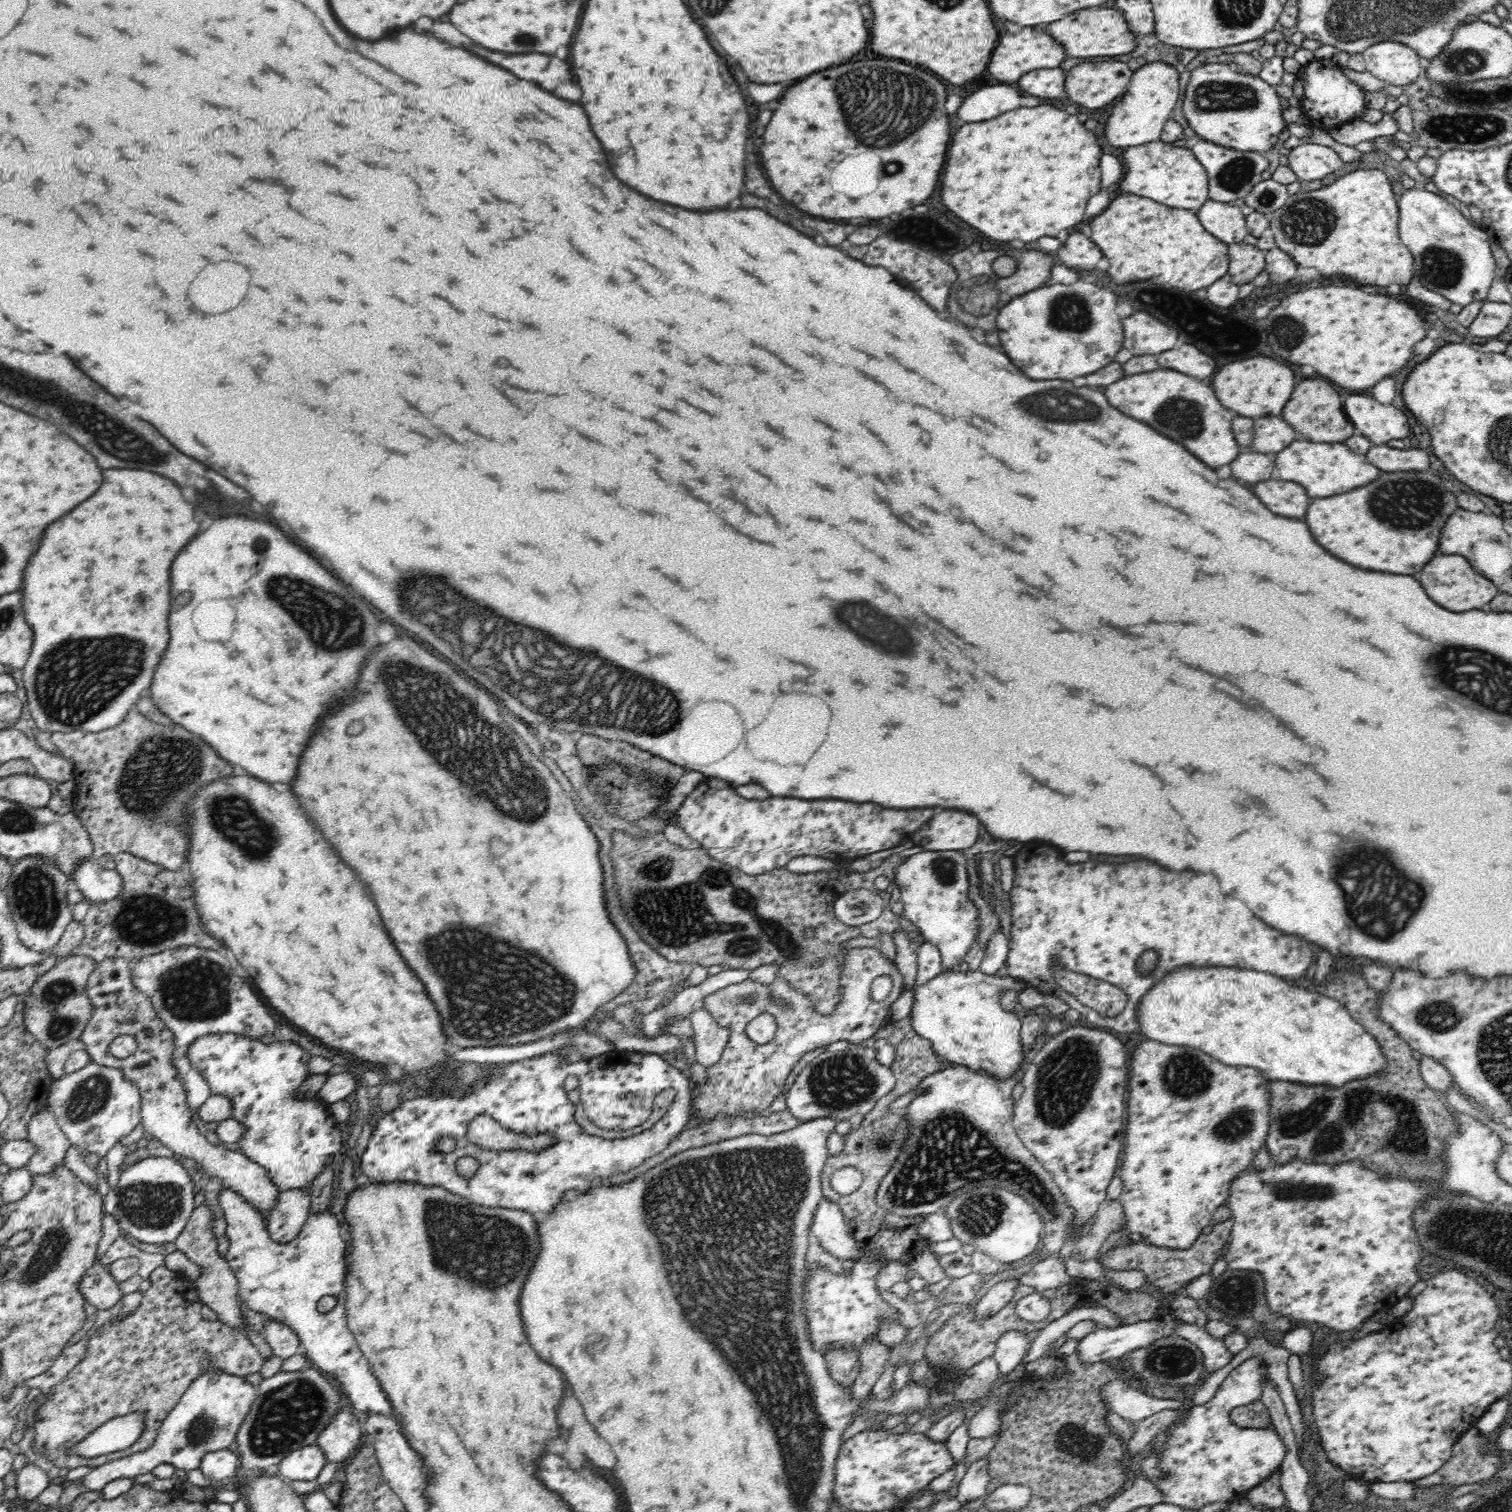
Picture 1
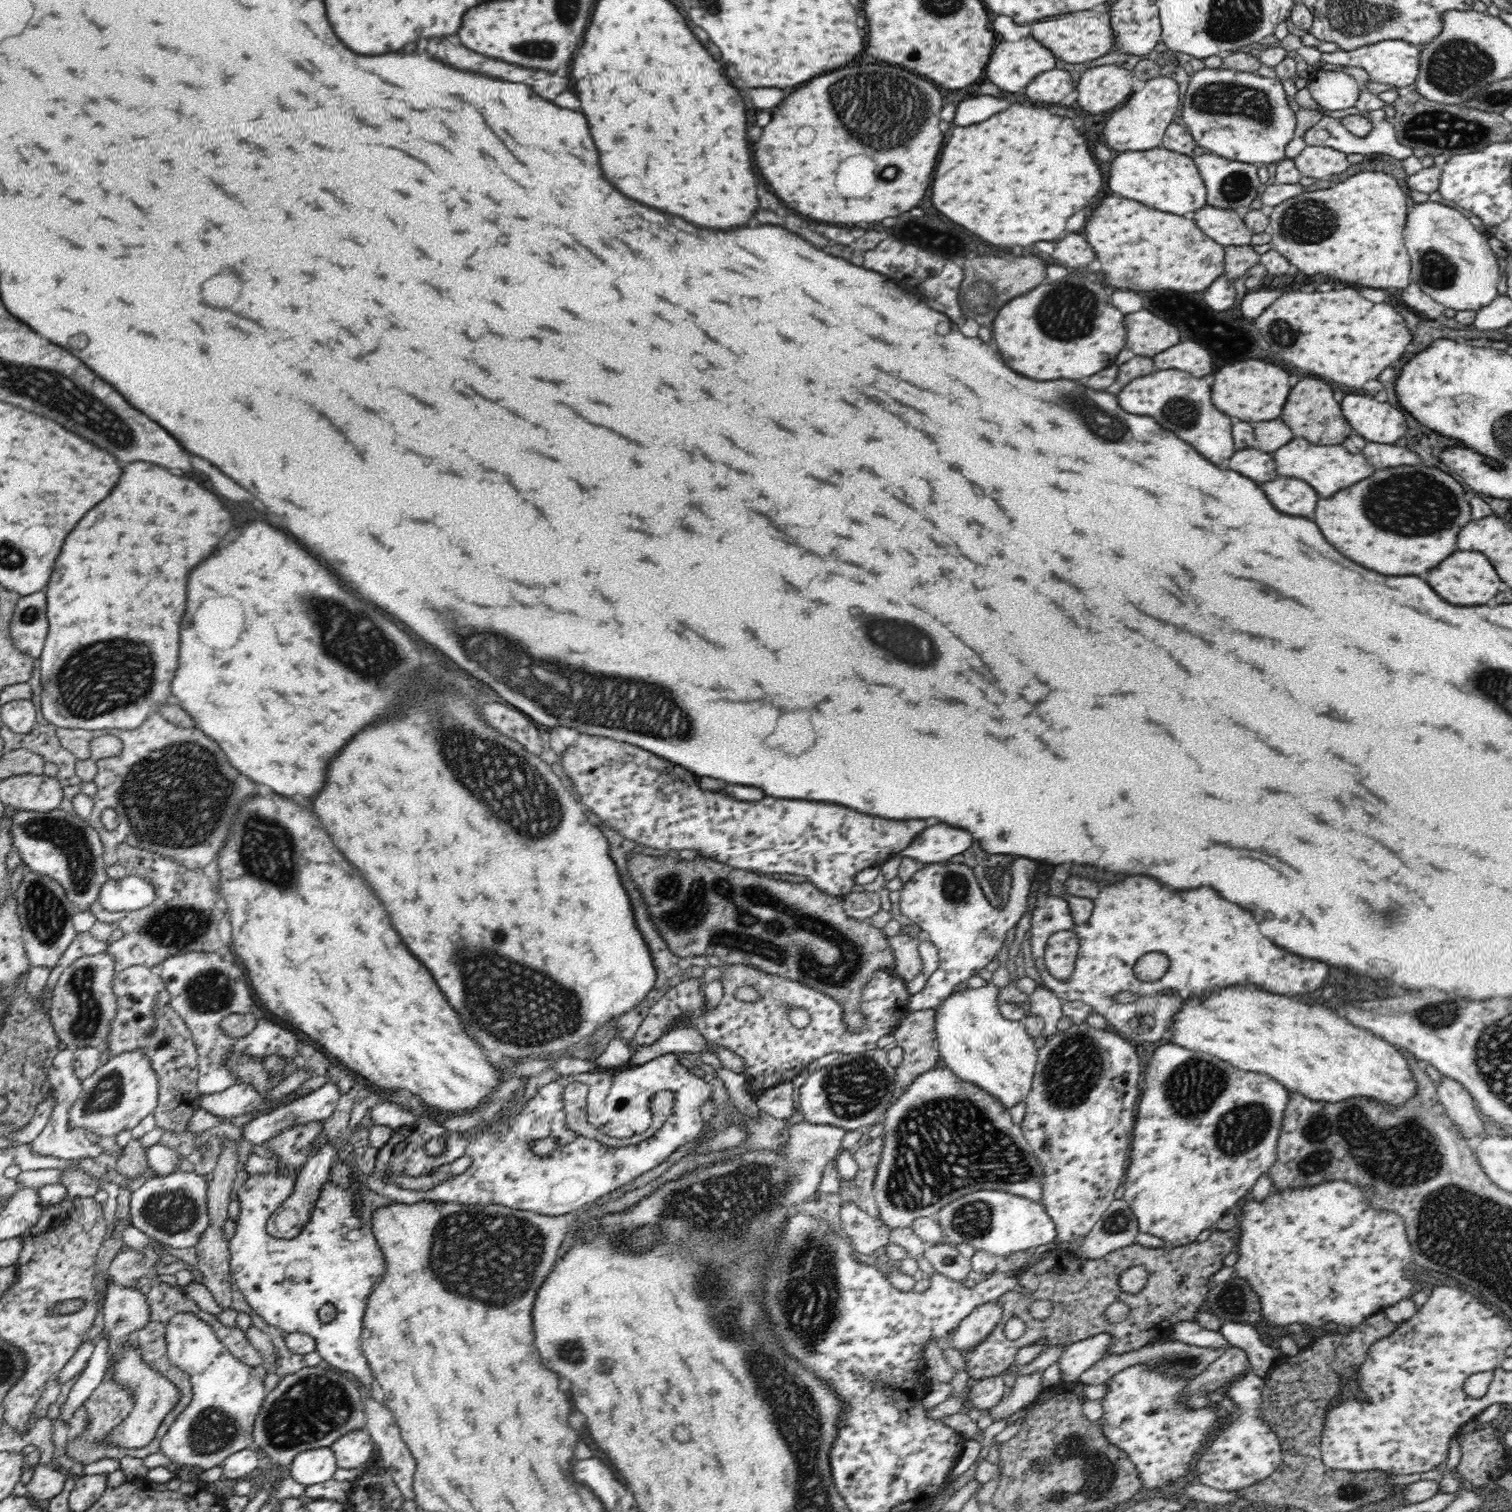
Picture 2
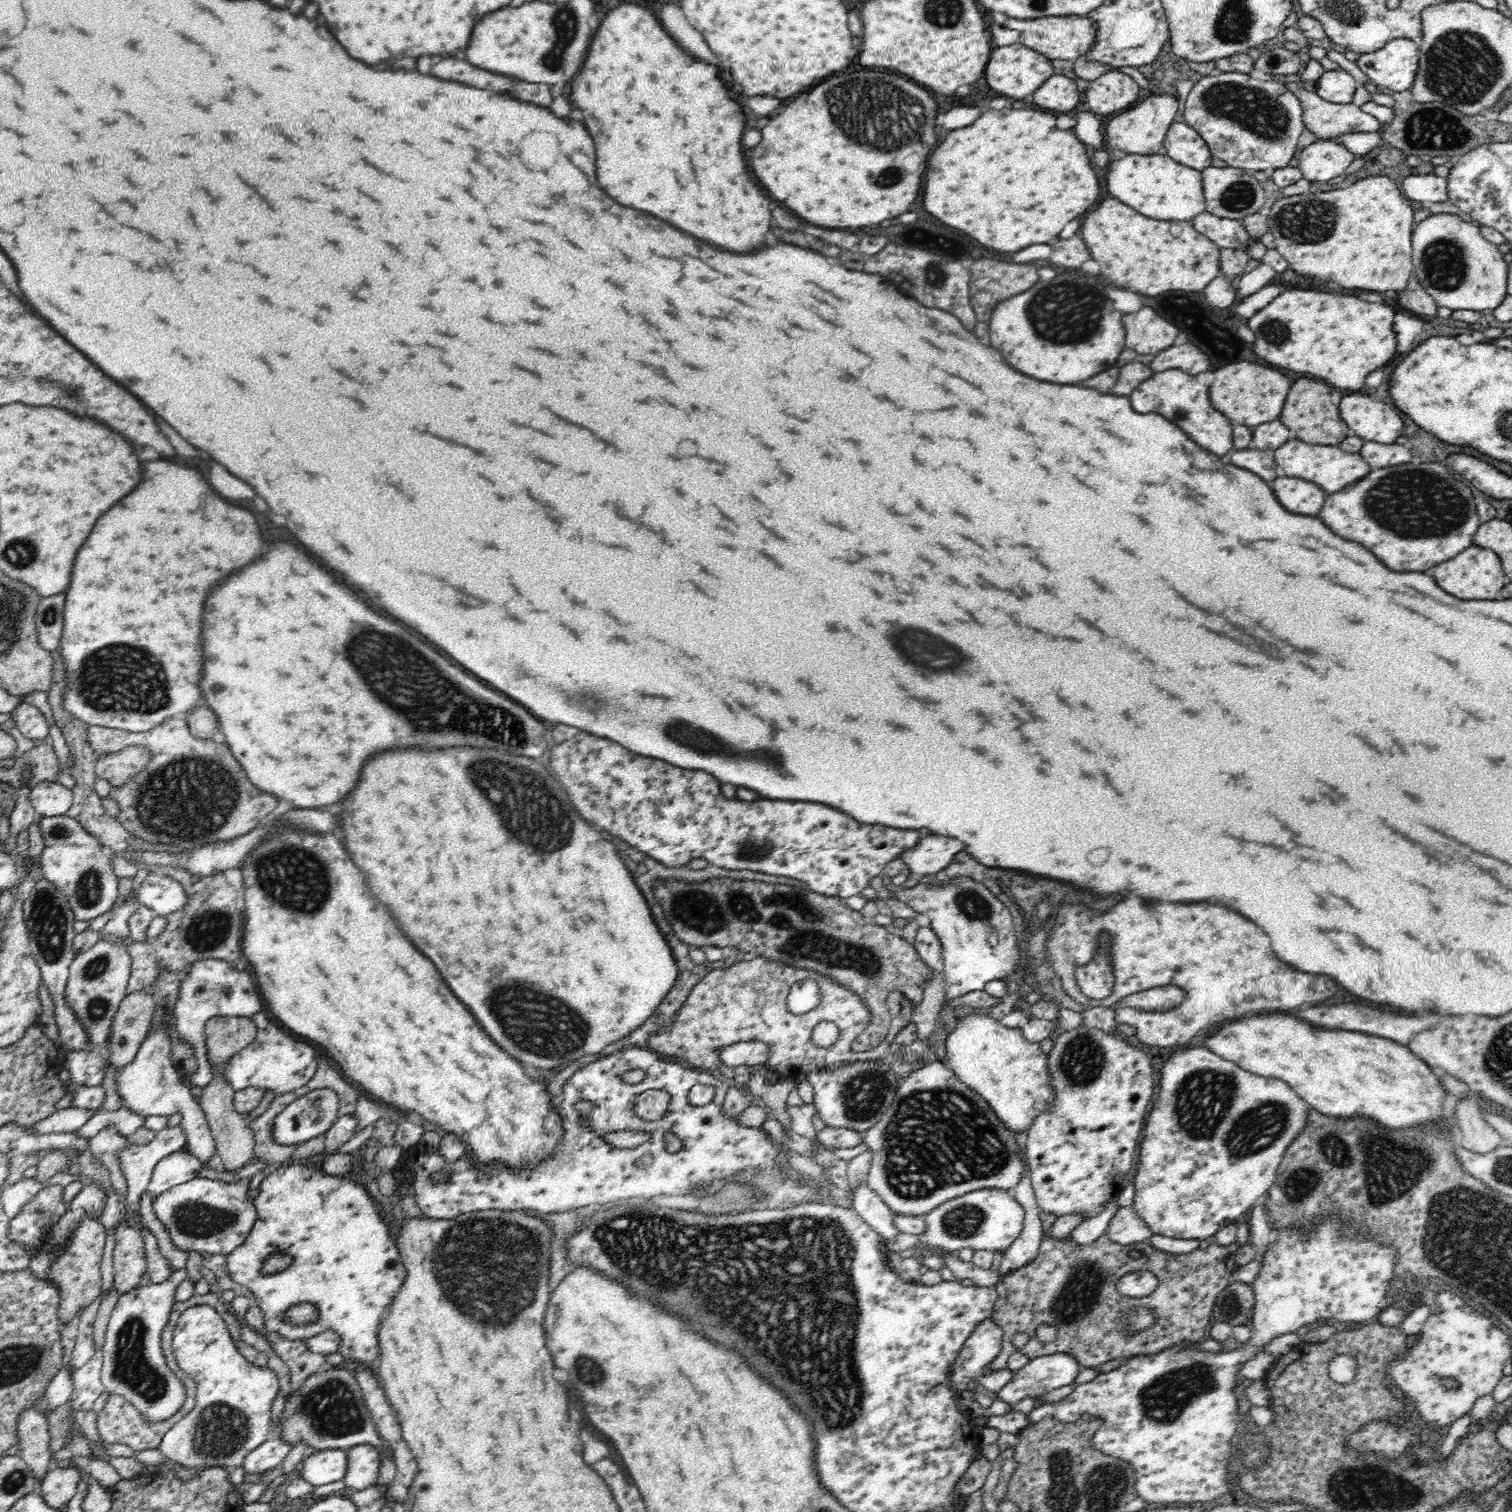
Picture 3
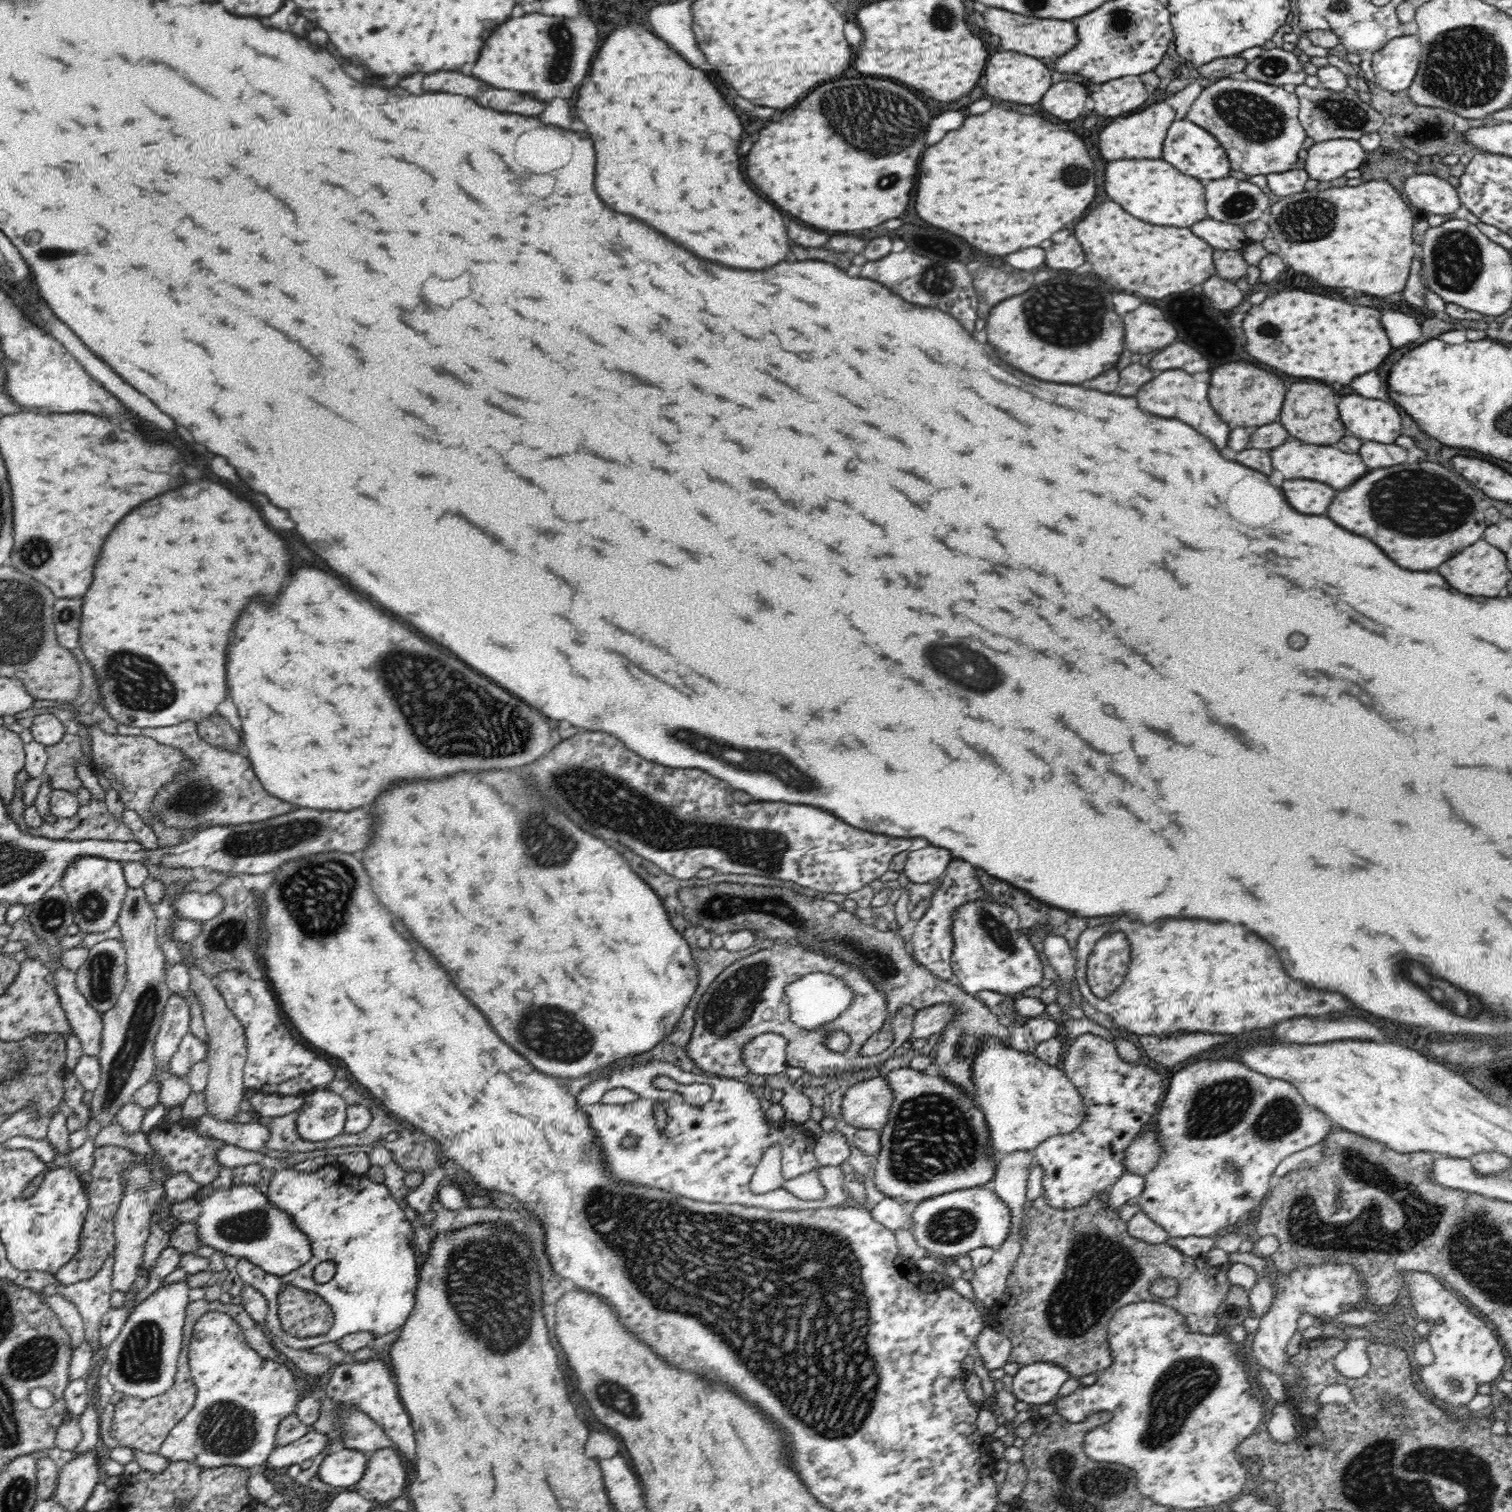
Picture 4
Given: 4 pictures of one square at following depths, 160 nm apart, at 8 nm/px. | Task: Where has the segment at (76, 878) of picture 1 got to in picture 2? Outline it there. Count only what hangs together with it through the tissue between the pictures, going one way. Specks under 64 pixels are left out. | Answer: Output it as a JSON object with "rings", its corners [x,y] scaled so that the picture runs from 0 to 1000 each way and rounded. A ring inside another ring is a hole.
{"rings":[[[89,579],[71,581],[65,589],[66,598],[75,603],[92,602],[94,599],[98,599],[102,594],[102,587]]]}

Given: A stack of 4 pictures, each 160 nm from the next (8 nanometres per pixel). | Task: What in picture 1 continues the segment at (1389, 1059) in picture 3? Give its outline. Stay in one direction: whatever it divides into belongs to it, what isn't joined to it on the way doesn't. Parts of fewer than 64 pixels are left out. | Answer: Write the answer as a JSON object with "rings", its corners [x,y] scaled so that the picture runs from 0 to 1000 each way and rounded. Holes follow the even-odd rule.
{"rings":[[[783,638],[782,640],[778,640],[775,643],[770,643],[767,648],[765,648],[761,655],[754,660],[751,665],[751,671],[753,671],[752,683],[757,684],[761,688],[766,688],[770,690],[778,690],[778,692],[788,692],[802,698],[802,700],[815,706],[828,706],[832,707],[837,713],[841,714],[851,714],[853,716],[861,716],[862,717],[876,717],[877,718],[888,719],[893,714],[897,713],[903,713],[910,709],[914,709],[917,706],[917,700],[914,698],[913,691],[910,687],[894,673],[892,668],[885,661],[876,659],[872,656],[868,655],[866,653],[856,651],[855,649],[851,648],[847,646],[844,646],[841,643],[835,643],[831,641],[823,640],[788,640]]]}

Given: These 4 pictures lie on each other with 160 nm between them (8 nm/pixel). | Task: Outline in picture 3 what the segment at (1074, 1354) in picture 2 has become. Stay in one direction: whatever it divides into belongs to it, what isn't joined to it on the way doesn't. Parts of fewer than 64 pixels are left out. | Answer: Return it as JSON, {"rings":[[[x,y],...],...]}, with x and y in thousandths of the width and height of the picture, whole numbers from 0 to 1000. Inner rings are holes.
{"rings":[[[700,894],[681,899],[671,911],[656,922],[657,927],[673,929],[677,925],[687,925],[690,921],[710,915],[716,905],[712,897]]]}

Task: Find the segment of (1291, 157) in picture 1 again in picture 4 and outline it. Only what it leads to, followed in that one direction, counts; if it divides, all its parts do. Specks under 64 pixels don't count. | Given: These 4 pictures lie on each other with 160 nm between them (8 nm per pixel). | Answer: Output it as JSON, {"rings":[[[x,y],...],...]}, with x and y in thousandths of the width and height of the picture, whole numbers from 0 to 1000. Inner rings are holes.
{"rings":[[[883,91],[870,94],[865,98],[862,112],[868,119],[882,119],[882,118],[886,118],[892,112],[897,112],[902,104],[903,104],[903,101],[899,97],[897,93]]]}

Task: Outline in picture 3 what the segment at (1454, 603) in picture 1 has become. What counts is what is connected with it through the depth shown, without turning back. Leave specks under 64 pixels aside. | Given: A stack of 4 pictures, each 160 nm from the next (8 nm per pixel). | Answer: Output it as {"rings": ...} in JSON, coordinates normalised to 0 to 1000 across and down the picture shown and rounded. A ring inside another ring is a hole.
{"rings":[[[972,361],[968,365],[966,365],[962,370],[951,373],[947,377],[948,377],[950,386],[952,389],[955,389],[958,393],[964,394],[967,397],[988,397],[991,390],[993,390],[996,386],[999,386],[997,381],[993,378],[992,369],[984,362]]]}

